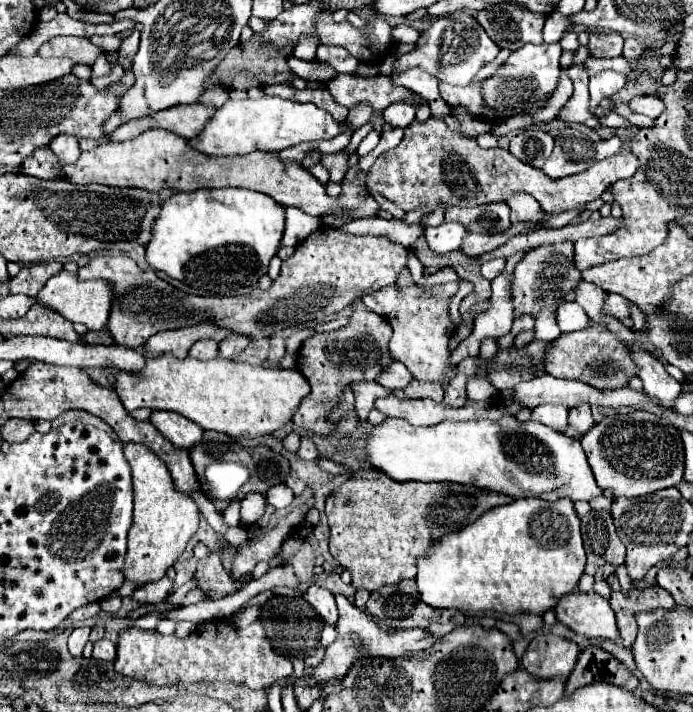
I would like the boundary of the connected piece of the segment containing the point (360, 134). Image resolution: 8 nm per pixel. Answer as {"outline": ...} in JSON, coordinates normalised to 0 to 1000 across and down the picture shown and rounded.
{"outline":[[[528,171],[525,177],[519,177],[519,180],[517,180],[517,183],[514,183],[511,188],[508,188],[508,197],[505,197],[505,202],[499,205],[499,211],[502,211],[502,216],[508,216],[508,213],[511,213],[514,208],[517,208],[517,202],[519,202],[519,197],[522,197],[522,194],[525,194],[525,191],[528,191],[528,188],[531,188],[531,185],[537,183],[537,180],[540,180],[540,177],[537,177],[537,171]]]}

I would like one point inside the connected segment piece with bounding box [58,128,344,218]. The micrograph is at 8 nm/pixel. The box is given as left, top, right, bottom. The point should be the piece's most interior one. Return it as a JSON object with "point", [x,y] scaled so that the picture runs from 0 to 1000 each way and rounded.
{"point":[225,223]}

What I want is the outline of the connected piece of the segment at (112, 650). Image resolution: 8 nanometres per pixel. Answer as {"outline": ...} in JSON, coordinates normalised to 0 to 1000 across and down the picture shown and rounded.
{"outline":[[[147,896],[141,902],[136,902],[136,924],[144,924],[144,927],[165,927],[167,924],[167,904]]]}

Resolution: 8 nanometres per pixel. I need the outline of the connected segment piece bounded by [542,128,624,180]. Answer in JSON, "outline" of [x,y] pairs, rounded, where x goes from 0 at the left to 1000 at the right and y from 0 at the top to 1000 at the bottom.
{"outline":[[[817,180],[802,191],[799,213],[782,233],[782,242],[797,253],[808,253],[848,239],[854,230],[889,216],[898,208],[900,197],[895,191],[857,199],[848,188],[828,180]]]}

